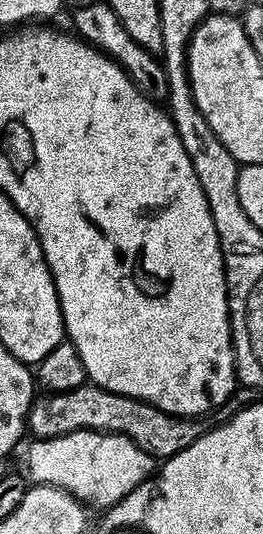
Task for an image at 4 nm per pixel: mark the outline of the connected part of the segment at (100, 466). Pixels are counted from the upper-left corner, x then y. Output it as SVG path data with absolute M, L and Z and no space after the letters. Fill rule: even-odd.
M84 428L62 436L34 439L29 448L30 481L38 484L53 484L67 490L86 505L98 504L104 510L118 504L131 490L155 472L154 457L147 455L135 442L117 432L95 432Z

